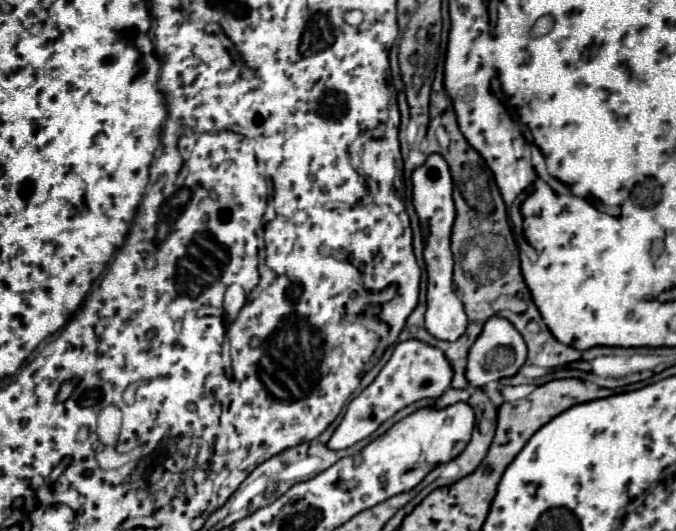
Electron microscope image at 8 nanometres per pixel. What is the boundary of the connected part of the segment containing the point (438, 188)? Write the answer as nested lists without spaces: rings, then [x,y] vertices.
[[[434,153],[424,165],[412,173],[412,203],[422,221],[430,223],[430,237],[424,247],[424,261],[428,273],[428,311],[426,311],[426,331],[436,339],[456,341],[466,331],[466,313],[462,301],[456,297],[452,287],[452,253],[450,253],[450,229],[454,223],[454,201],[452,201],[452,177],[448,163],[442,155]]]

